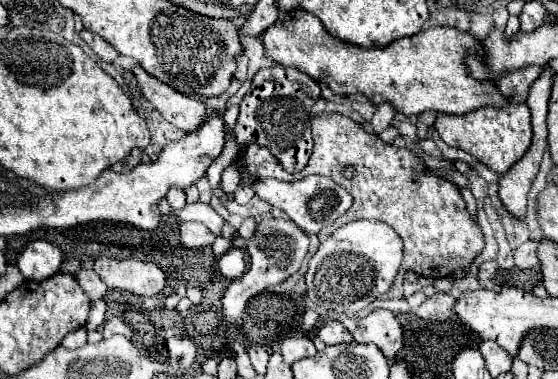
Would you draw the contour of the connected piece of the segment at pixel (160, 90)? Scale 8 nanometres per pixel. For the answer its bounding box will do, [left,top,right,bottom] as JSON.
[132,65,206,133]

